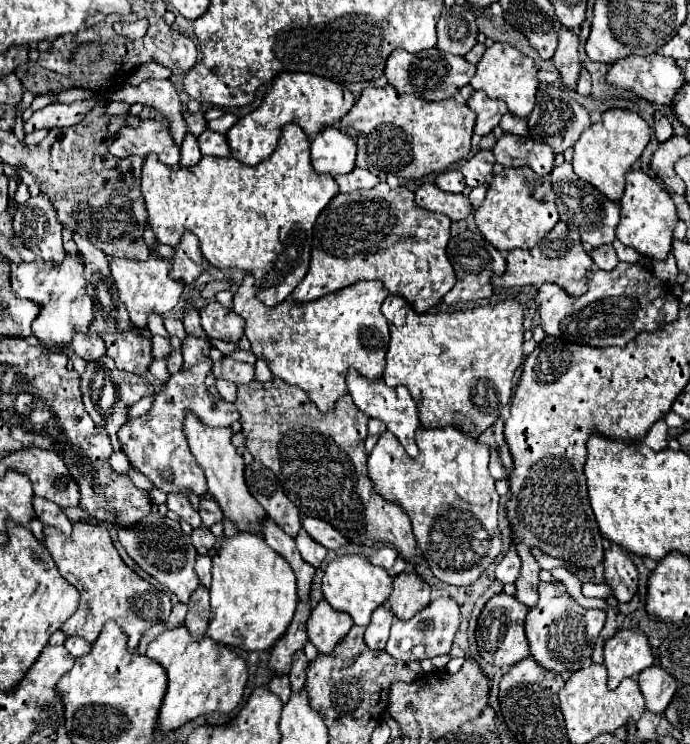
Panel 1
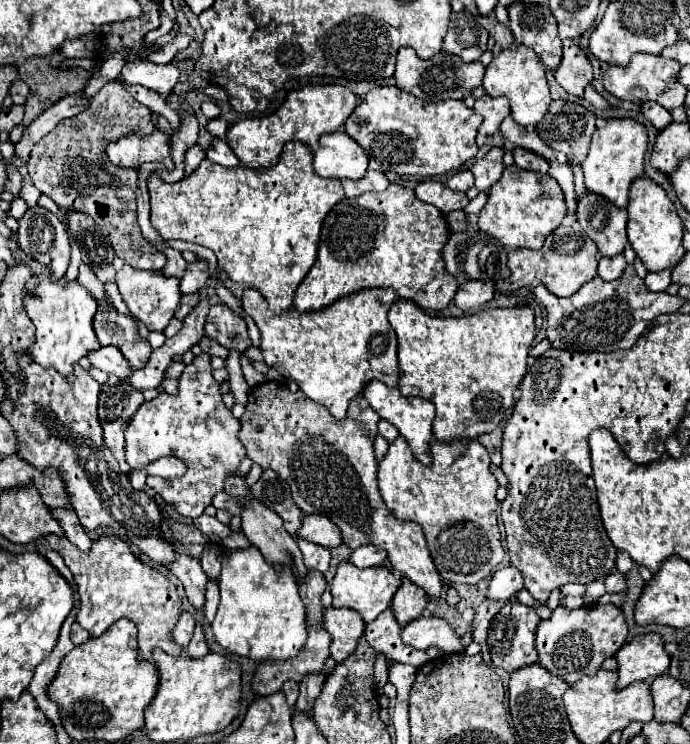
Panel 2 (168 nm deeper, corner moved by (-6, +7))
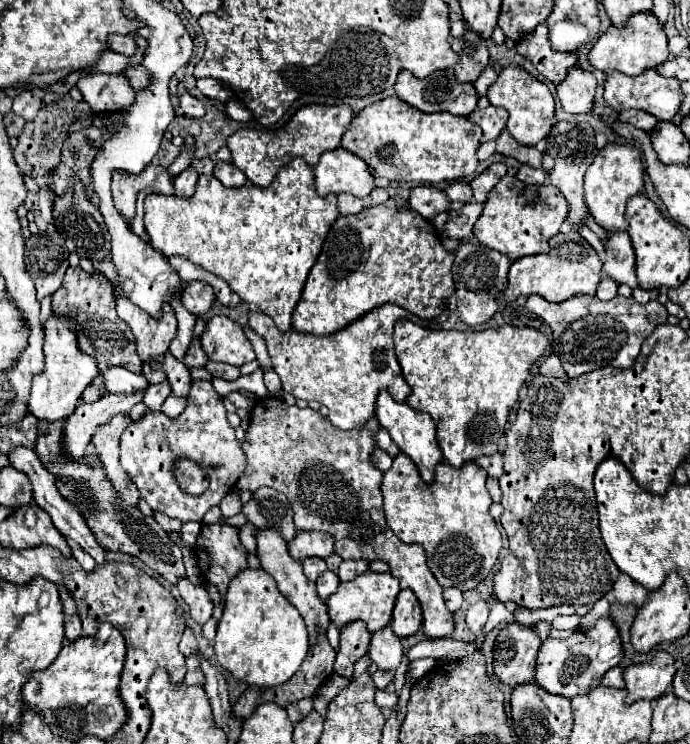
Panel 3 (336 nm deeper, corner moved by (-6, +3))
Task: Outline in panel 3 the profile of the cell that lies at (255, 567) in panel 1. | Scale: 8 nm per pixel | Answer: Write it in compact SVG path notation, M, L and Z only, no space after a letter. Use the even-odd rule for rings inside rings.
M246 568L232 578L214 640L214 652L222 668L226 668L234 678L260 688L278 686L296 674L308 648L310 640L306 624L296 606L280 594L272 576L262 568Z

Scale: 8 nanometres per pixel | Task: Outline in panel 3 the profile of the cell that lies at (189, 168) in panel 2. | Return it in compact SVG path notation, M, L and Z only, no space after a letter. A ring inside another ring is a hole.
M188 166L182 174L178 174L174 178L174 188L176 188L176 196L188 198L194 194L194 184L198 180L198 172L194 166Z

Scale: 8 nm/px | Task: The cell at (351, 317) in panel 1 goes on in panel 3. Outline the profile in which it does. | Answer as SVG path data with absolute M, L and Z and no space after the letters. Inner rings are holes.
M382 304L370 314L350 322L350 326L338 330L338 334L328 336L312 336L296 330L282 332L276 328L274 320L260 310L248 314L248 324L254 332L264 336L272 368L280 376L284 392L308 402L322 402L330 410L330 422L336 428L352 430L374 416L374 404L380 390L388 390L396 402L404 402L410 394L410 386L404 382L392 342L392 328L396 320L404 316L404 308Z

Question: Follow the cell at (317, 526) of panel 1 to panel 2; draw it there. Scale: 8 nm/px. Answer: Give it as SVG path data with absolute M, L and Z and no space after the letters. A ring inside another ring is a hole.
M318 514L304 516L302 526L300 526L296 536L302 538L302 540L308 540L312 544L324 546L324 548L336 548L336 546L342 544L338 526L330 518L324 518L324 516L318 516Z

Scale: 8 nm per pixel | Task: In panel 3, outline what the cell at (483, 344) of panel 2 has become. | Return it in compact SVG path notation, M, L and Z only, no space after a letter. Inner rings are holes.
M402 318L394 326L394 344L404 380L412 388L406 404L432 416L444 460L458 468L468 460L476 460L482 454L494 454L498 450L498 438L506 430L508 414L518 400L520 386L528 380L528 368L542 358L542 352L548 346L548 336L536 328L512 324L498 326L498 330L428 330L416 326L408 318Z

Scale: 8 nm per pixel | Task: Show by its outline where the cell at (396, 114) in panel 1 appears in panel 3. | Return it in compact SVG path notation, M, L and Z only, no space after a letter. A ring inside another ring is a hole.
M390 96L366 106L354 116L342 136L342 148L360 156L374 178L382 176L392 182L436 184L470 178L476 172L480 136L480 126L466 116L454 116L450 112L424 114L418 108L408 106L404 100Z

